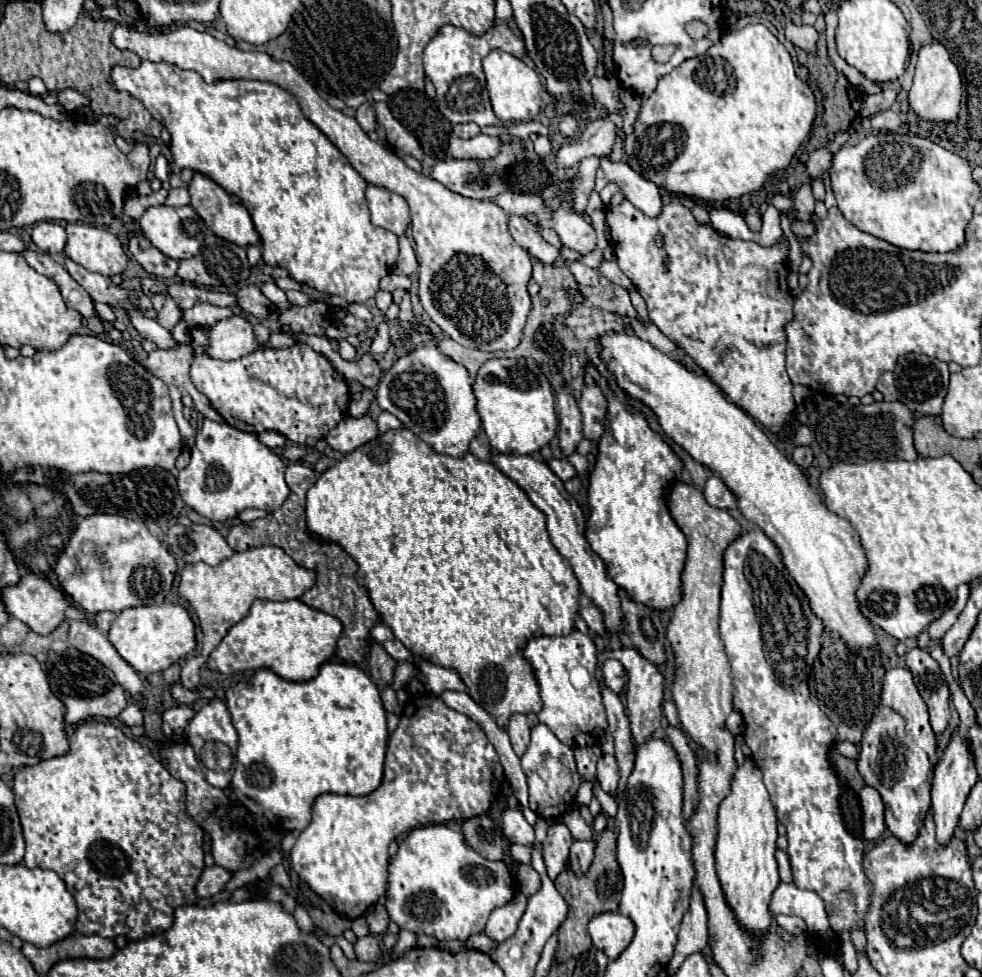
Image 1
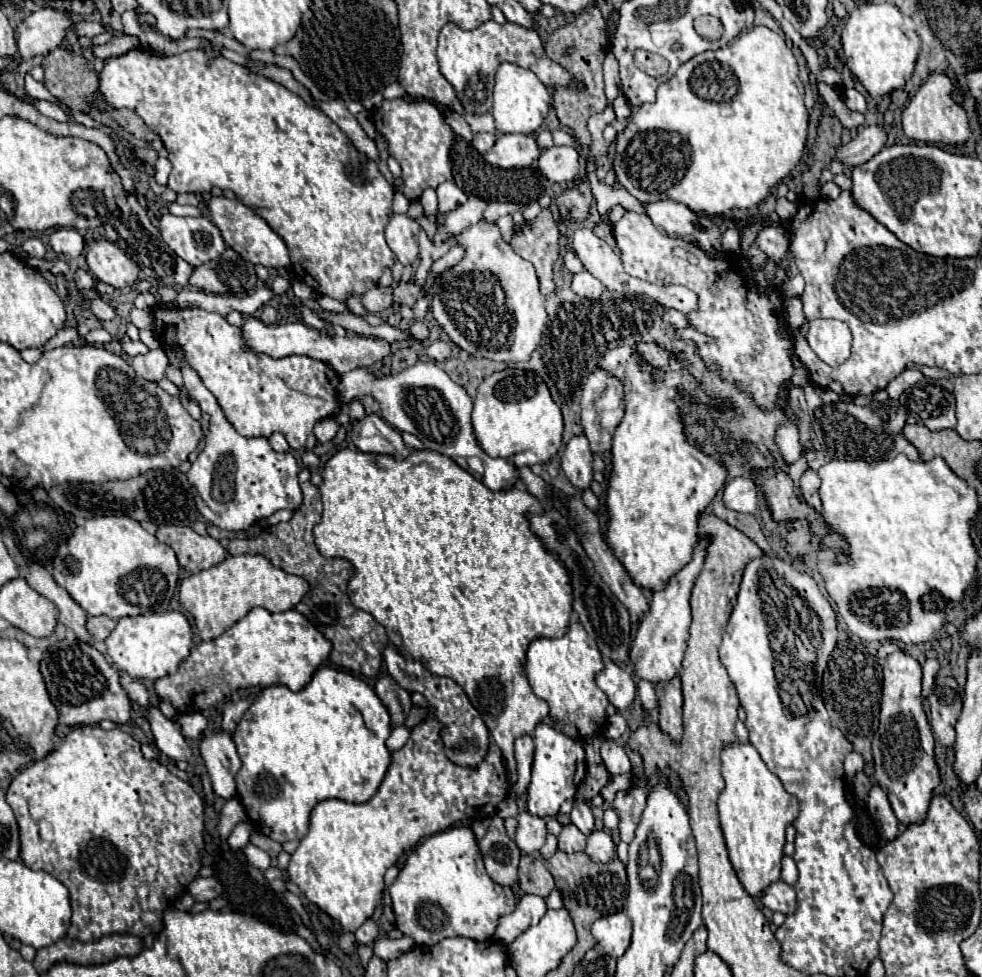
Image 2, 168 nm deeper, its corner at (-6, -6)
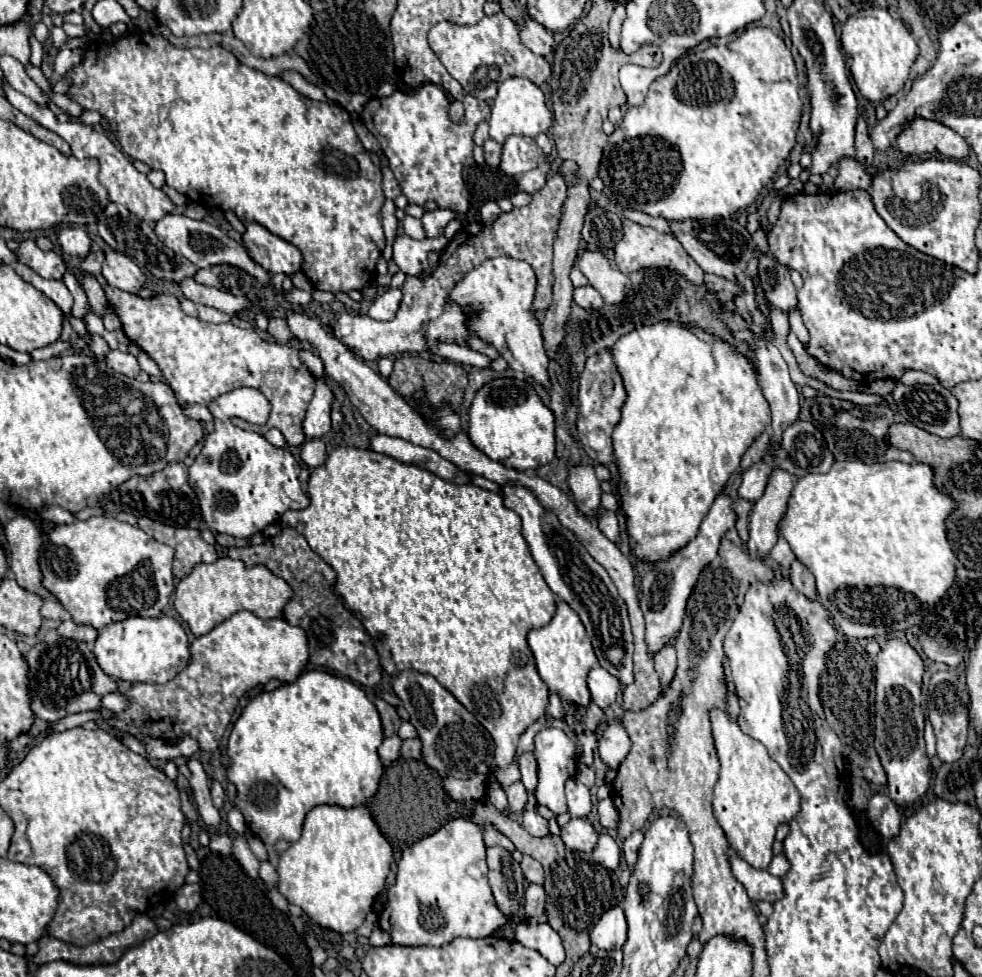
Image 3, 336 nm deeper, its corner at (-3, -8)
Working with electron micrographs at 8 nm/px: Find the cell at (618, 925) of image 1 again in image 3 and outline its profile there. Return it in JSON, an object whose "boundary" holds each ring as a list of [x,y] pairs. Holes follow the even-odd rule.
{"boundary":[[[620,906],[604,912],[590,932],[592,944],[602,950],[620,950],[626,942],[626,918]]]}

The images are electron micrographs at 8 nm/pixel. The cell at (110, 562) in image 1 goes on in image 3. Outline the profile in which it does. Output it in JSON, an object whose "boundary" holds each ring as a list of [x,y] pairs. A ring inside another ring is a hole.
{"boundary":[[[92,516],[74,524],[56,526],[40,556],[42,584],[70,612],[78,624],[104,628],[130,616],[160,616],[174,590],[174,550],[156,542],[138,526],[116,518]]]}

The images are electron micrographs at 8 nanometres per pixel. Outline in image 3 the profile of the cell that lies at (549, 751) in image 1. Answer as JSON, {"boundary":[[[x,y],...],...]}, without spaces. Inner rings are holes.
{"boundary":[[[542,728],[534,736],[534,756],[538,760],[538,786],[536,786],[536,802],[538,806],[546,806],[552,814],[564,814],[566,812],[566,794],[564,786],[566,782],[576,776],[576,745],[564,730],[560,728]]]}

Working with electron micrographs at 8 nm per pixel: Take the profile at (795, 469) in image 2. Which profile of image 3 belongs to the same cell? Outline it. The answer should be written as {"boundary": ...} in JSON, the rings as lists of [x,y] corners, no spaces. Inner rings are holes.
{"boundary":[[[778,532],[778,542],[776,542],[776,546],[772,548],[770,556],[772,556],[782,568],[790,568],[790,564],[792,564],[792,560],[794,560],[794,552],[790,550],[788,542],[784,540],[784,536],[782,536],[780,532]]]}

